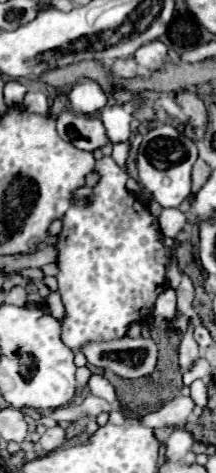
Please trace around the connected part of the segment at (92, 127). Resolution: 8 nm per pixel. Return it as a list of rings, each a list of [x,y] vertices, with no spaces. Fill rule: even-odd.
[[[63,111],[57,117],[57,133],[63,141],[69,141],[73,147],[81,151],[97,151],[109,145],[107,131],[99,117],[75,115],[71,111]]]

